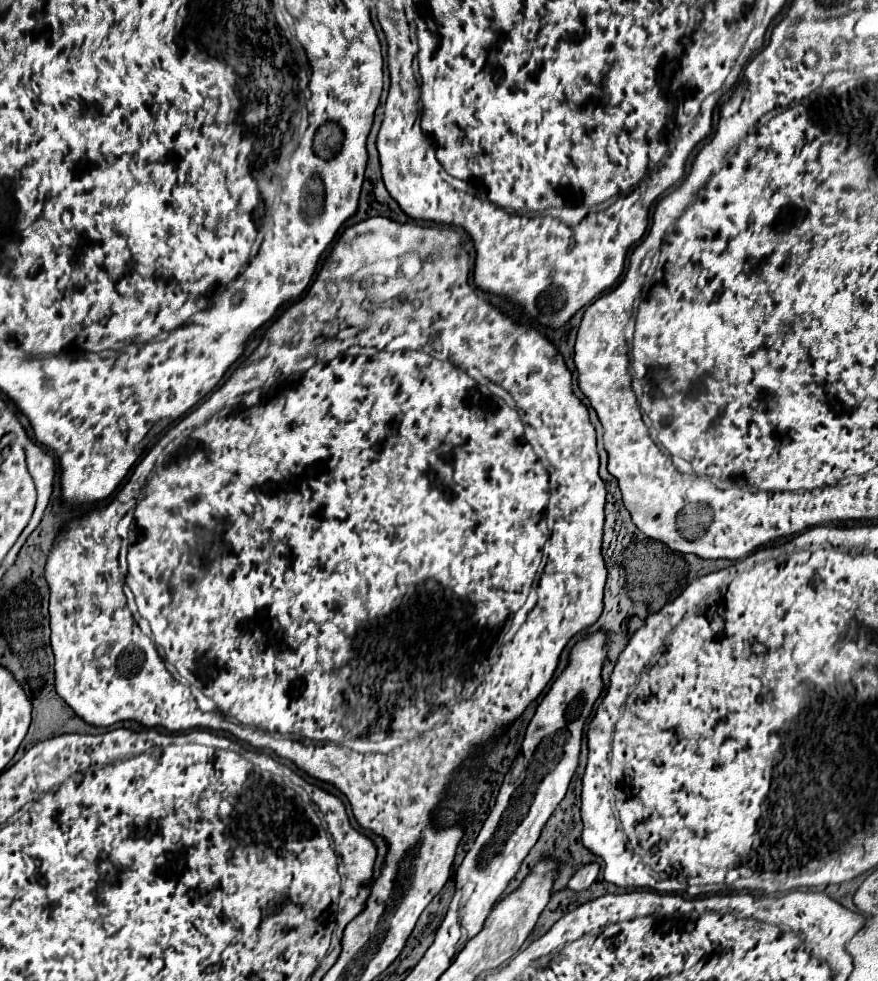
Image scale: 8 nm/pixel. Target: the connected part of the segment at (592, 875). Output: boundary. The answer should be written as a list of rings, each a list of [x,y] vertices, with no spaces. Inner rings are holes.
[[[587,864],[587,866],[581,866],[575,876],[569,880],[569,888],[575,890],[575,892],[583,892],[587,888],[591,888],[591,884],[595,882],[599,874],[599,866],[597,864]]]

